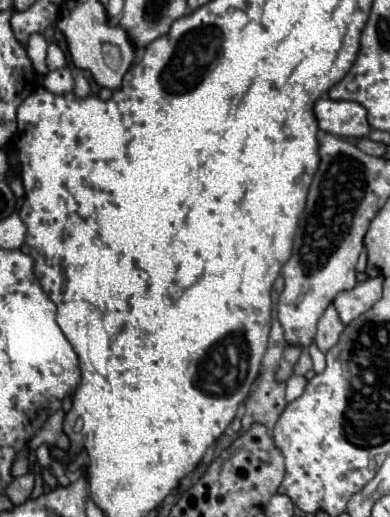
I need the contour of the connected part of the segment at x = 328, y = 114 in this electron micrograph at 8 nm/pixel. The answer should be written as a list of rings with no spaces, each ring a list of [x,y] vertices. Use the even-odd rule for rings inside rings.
[[[320,98],[314,104],[318,124],[324,132],[342,138],[368,136],[370,124],[366,120],[366,108],[352,100],[330,100]]]

